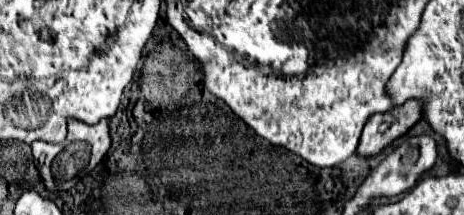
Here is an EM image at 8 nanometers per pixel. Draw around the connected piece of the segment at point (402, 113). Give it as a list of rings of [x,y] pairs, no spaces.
[[[415,99],[399,107],[393,107],[387,113],[373,115],[363,129],[363,135],[357,147],[357,155],[359,157],[379,155],[397,137],[405,135],[419,119],[421,119],[421,103]]]

